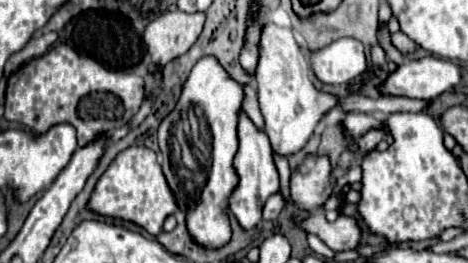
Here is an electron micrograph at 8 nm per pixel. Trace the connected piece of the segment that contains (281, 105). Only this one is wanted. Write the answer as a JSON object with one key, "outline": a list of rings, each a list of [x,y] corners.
{"outline":[[[273,22],[263,24],[263,54],[259,54],[259,70],[255,74],[255,80],[257,80],[257,90],[259,90],[261,114],[265,120],[265,134],[269,136],[271,146],[279,156],[291,156],[299,152],[307,144],[311,134],[315,132],[319,120],[335,106],[339,106],[345,112],[371,114],[375,110],[381,110],[387,114],[395,114],[395,112],[419,112],[427,104],[425,100],[399,98],[399,96],[373,100],[367,96],[351,94],[351,96],[339,98],[339,96],[317,90],[311,80],[305,54],[301,52],[299,44],[293,38],[293,30],[279,28]]]}

